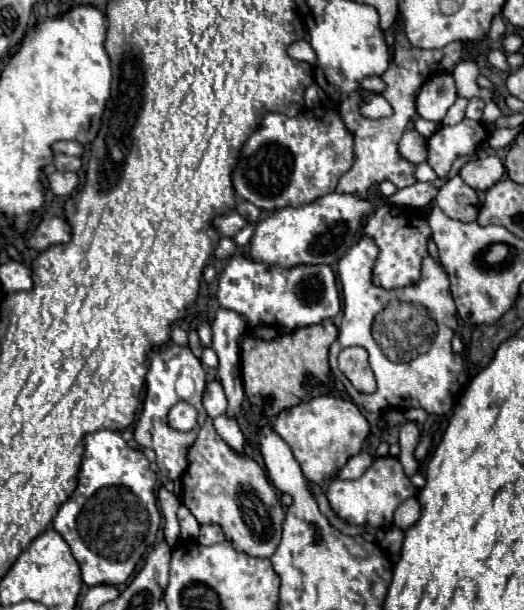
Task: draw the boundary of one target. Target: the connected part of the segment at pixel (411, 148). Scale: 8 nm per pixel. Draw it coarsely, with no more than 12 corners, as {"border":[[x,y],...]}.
{"border":[[415,114],[399,146],[401,156],[415,162],[427,160],[425,140],[415,132]]}

